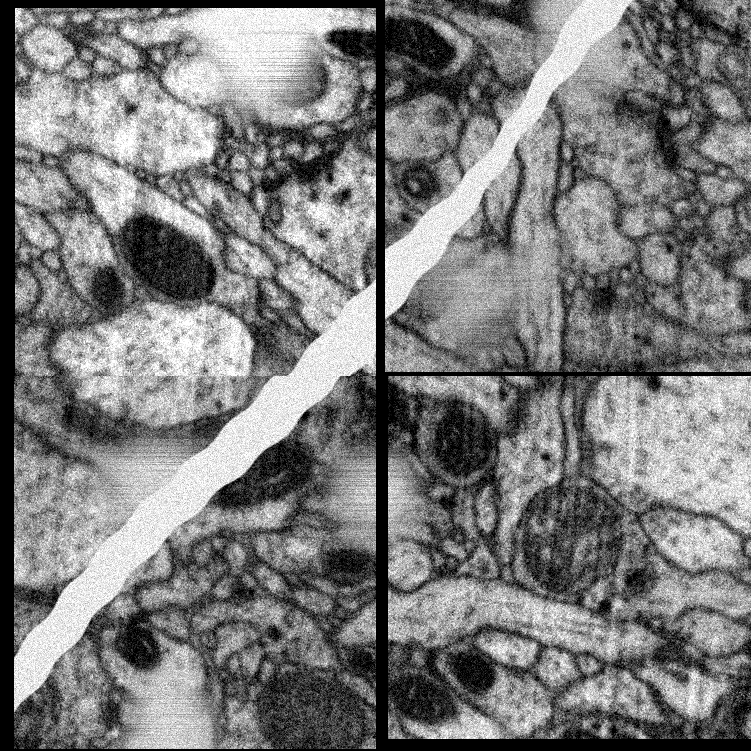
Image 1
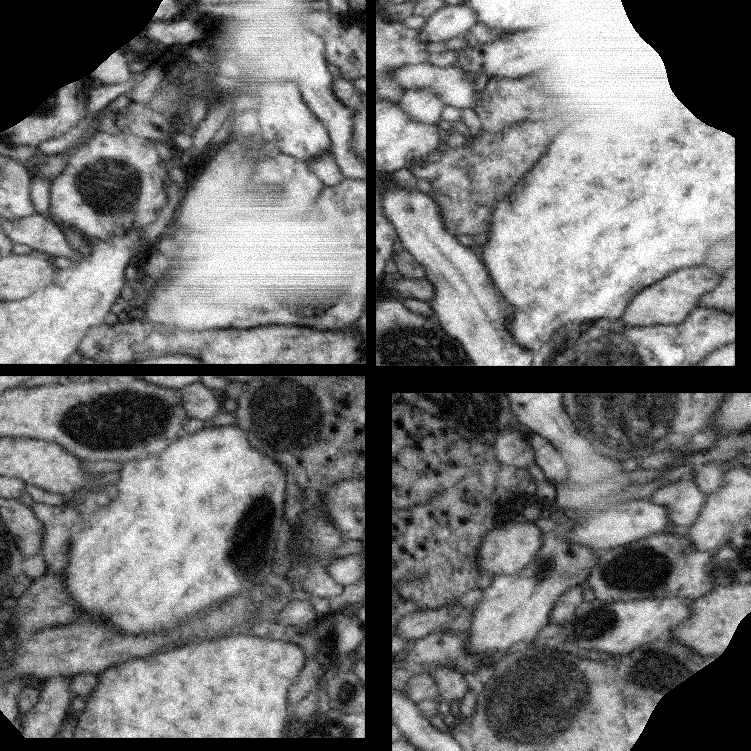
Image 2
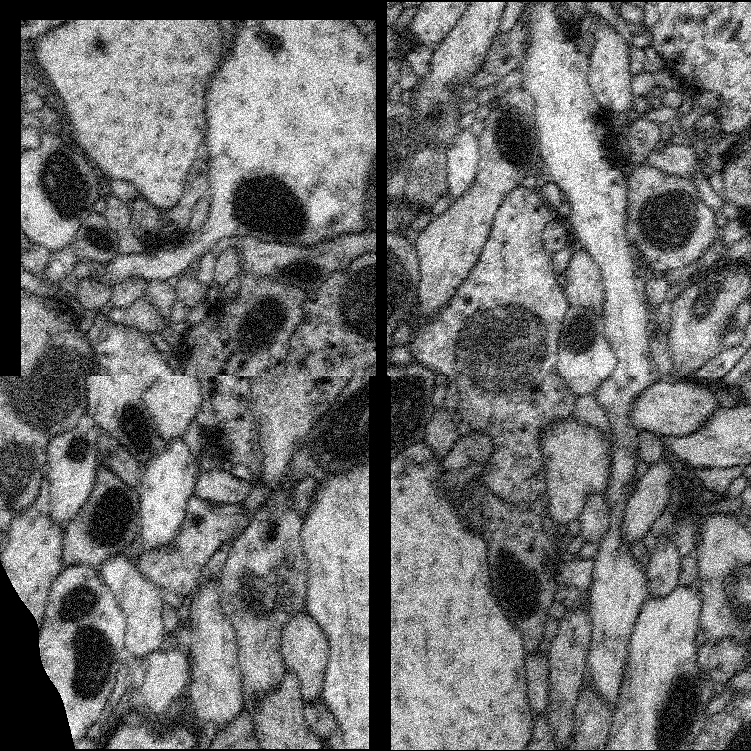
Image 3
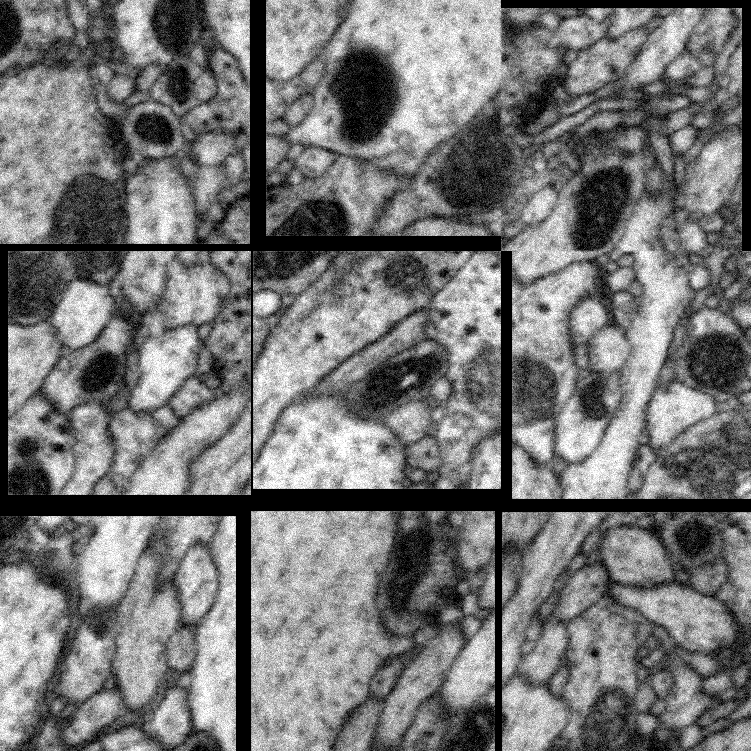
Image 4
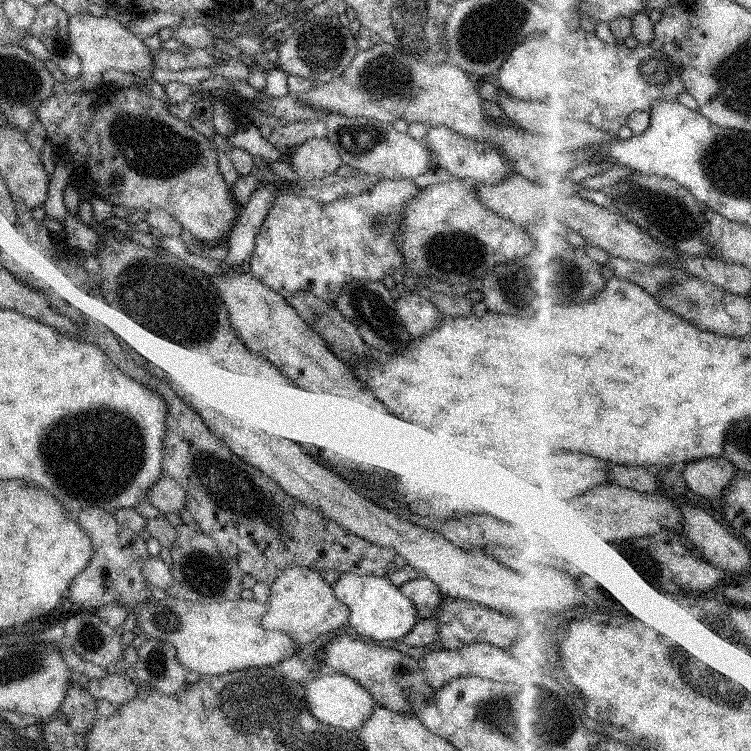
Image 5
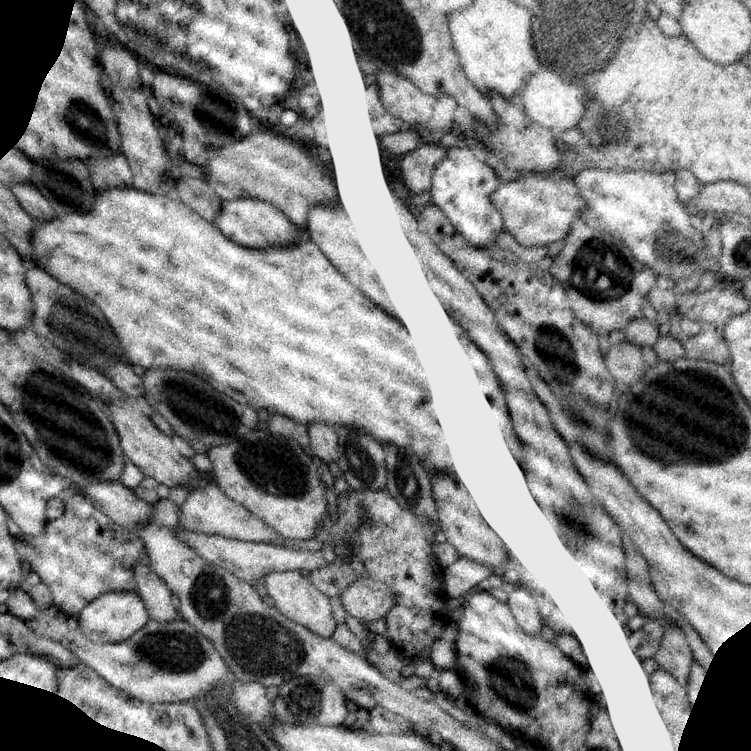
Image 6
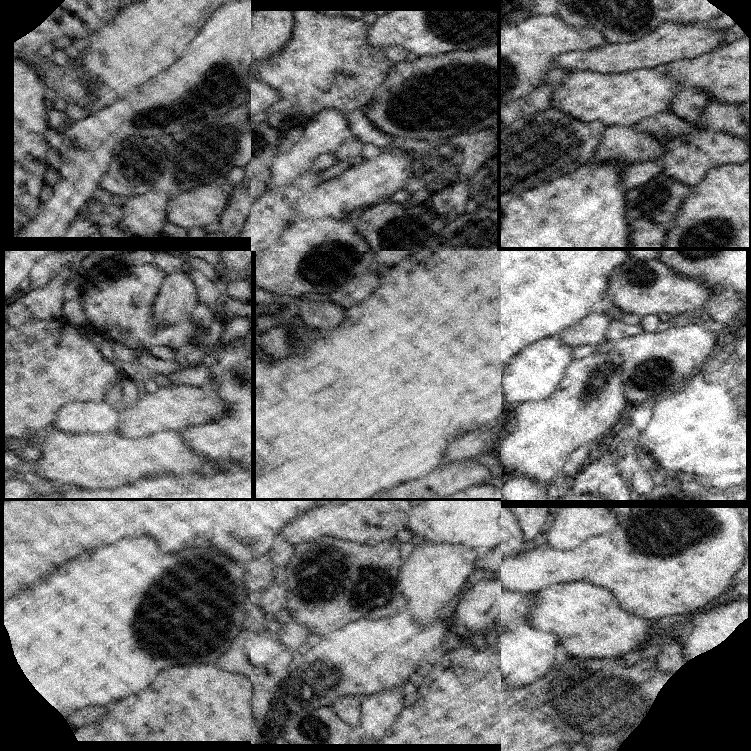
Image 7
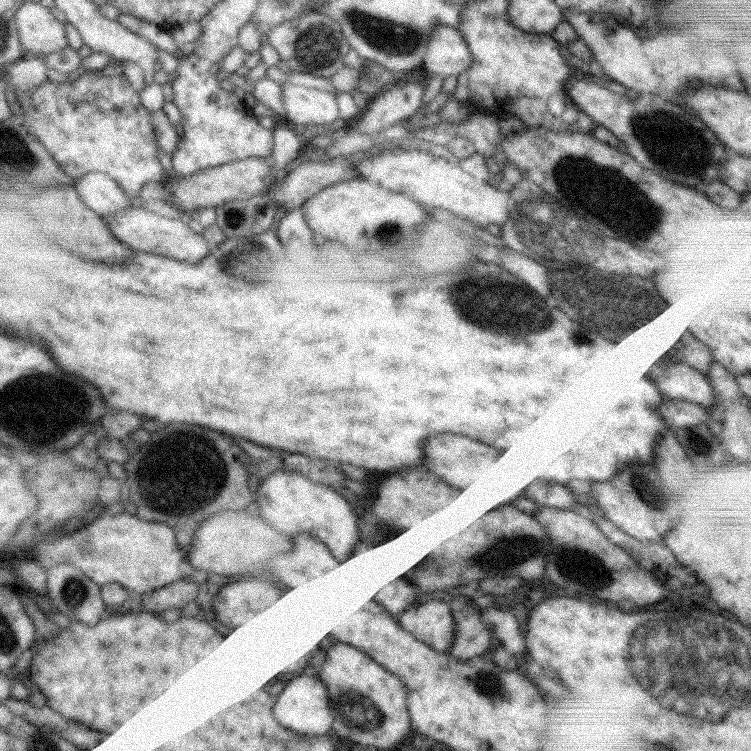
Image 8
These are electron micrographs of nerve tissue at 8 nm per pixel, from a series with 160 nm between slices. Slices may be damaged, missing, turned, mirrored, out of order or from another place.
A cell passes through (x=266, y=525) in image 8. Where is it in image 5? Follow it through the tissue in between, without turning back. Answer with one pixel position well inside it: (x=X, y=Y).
(x=303, y=601)

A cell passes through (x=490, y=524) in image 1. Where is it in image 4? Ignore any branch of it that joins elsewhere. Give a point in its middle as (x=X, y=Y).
(x=193, y=393)

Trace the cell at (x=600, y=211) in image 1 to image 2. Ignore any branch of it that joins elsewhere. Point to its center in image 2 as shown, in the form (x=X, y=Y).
(x=382, y=135)

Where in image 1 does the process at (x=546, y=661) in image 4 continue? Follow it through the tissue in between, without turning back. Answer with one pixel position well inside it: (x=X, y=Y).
(x=718, y=192)

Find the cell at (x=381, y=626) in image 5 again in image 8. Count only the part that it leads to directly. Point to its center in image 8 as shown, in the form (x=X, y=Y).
(x=294, y=505)

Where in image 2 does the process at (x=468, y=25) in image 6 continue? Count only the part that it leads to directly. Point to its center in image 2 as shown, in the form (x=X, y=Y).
(x=727, y=616)

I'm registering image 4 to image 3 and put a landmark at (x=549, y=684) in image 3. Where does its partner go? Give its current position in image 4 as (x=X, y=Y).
(x=375, y=733)

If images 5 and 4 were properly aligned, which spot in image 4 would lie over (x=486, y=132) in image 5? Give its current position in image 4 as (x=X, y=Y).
(x=593, y=521)

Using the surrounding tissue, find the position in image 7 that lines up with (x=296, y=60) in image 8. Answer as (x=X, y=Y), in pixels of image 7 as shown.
(x=134, y=184)

